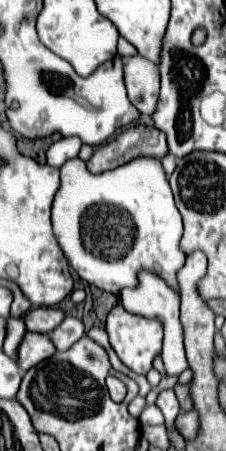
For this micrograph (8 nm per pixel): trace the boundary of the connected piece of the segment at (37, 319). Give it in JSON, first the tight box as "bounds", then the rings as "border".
{"bounds":[24,308,64,334],"border":[[[32,308],[24,316],[24,324],[28,332],[50,334],[64,318],[64,312],[58,308]]]}

